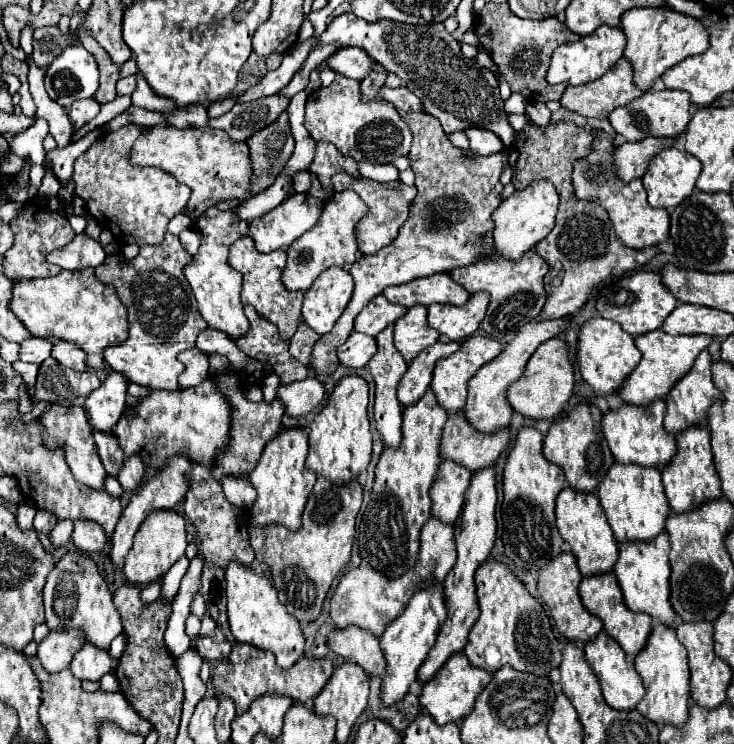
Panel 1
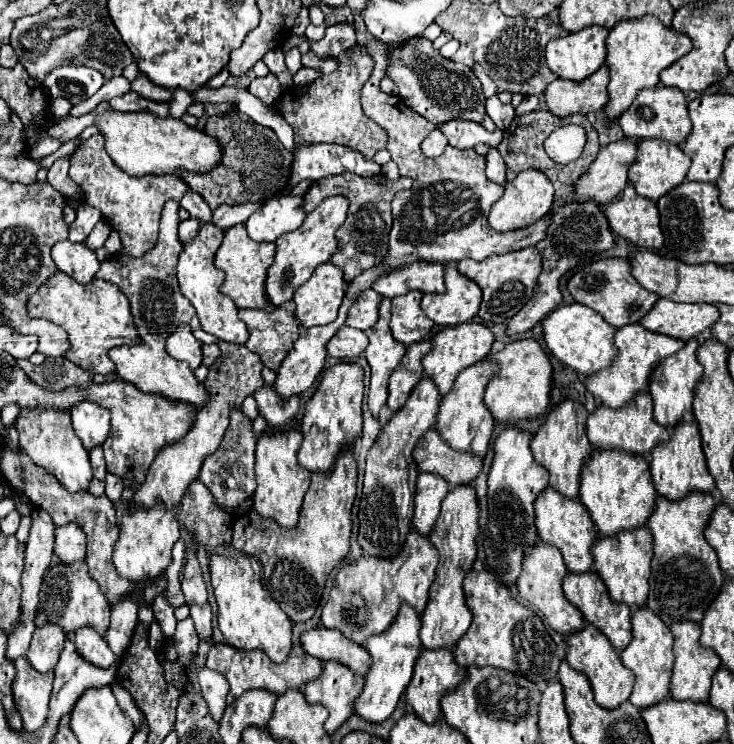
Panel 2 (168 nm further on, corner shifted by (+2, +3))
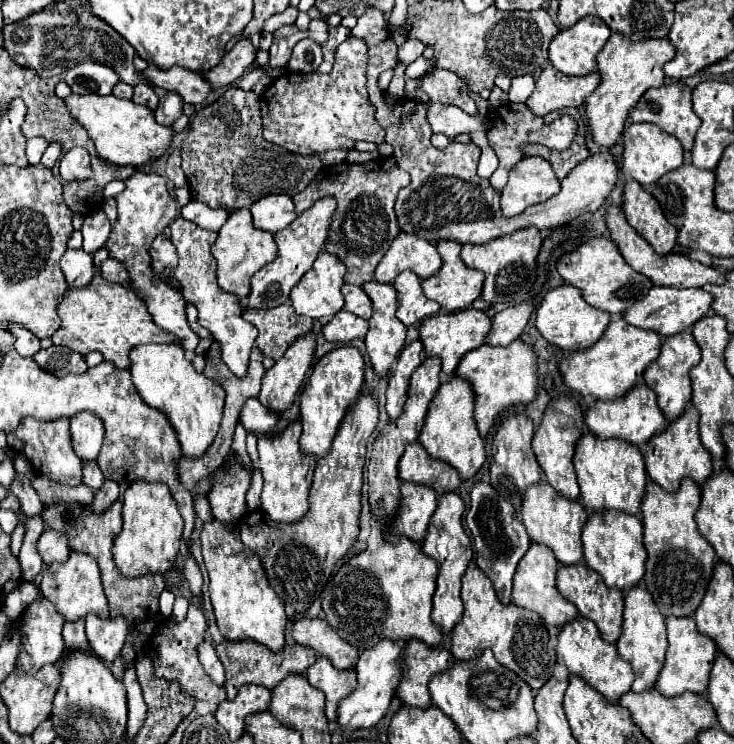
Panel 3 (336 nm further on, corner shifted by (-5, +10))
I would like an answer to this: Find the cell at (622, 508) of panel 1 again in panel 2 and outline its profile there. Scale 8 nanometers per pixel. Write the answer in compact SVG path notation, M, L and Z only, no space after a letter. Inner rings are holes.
M597 450L581 474L579 498L587 506L597 530L605 536L615 532L635 530L647 524L655 510L657 492L651 480L649 464L639 454L625 454L621 450Z

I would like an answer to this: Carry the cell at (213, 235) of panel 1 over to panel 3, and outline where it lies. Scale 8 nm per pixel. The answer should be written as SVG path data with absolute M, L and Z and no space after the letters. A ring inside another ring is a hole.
M174 219L170 223L170 241L176 247L178 253L178 265L168 267L166 275L178 281L182 295L186 301L194 303L198 309L198 323L210 331L214 341L220 345L222 361L228 365L228 369L236 377L244 377L248 369L248 357L252 351L252 345L258 337L258 329L254 325L248 325L248 321L242 319L242 305L240 299L232 293L226 293L216 283L216 261L210 253L212 241L216 241L216 233L200 229L196 223L186 219Z

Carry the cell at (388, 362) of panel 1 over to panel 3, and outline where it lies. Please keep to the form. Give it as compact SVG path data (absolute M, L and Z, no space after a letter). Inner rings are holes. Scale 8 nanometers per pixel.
M368 281L362 285L364 293L372 299L372 317L368 319L370 323L370 329L364 337L364 343L366 343L366 351L368 351L368 357L372 361L372 367L374 367L374 373L378 377L386 375L388 369L396 363L402 347L404 347L404 339L406 339L406 325L402 325L396 317L396 289L392 283L378 283L378 281Z

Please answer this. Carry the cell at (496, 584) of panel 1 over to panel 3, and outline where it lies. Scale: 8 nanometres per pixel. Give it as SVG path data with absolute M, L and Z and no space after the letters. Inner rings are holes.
M474 563L468 565L462 577L462 603L464 615L450 633L450 653L456 659L472 659L484 649L492 649L496 661L514 671L530 685L532 691L538 691L552 677L556 651L548 645L548 631L544 629L538 613L514 607L512 603L502 605L496 597L496 591L492 589L492 581L488 581L488 577L484 577L484 573L480 573Z

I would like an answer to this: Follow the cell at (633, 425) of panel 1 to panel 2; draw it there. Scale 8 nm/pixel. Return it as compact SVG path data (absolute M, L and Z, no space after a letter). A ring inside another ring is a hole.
M639 392L633 402L623 408L597 406L587 418L587 436L597 450L623 450L631 454L647 456L657 444L669 440L669 430L653 420L653 398L649 392Z

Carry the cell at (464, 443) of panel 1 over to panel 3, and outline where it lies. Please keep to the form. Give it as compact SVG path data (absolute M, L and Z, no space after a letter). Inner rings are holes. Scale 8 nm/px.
M418 441L408 445L408 449L402 453L398 461L398 477L406 483L428 485L438 495L456 491L460 485L460 479L456 479L456 469L444 465L442 461L430 461L428 453L424 453Z

